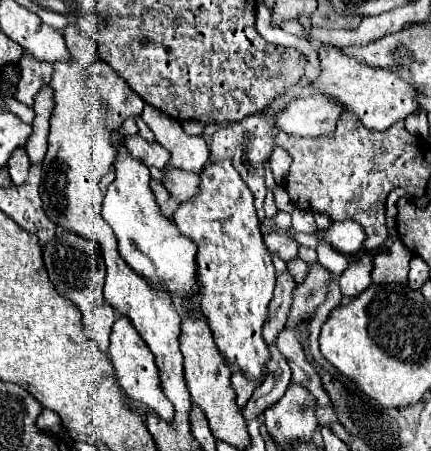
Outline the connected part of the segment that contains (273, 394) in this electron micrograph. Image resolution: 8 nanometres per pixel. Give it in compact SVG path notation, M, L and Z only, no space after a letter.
M275 344L269 346L269 354L271 362L267 366L271 366L271 374L263 380L263 384L253 392L251 400L247 402L247 412L243 412L245 420L261 416L267 406L277 402L285 394L291 382L291 370L287 366L287 360L283 360L283 354L275 348Z

